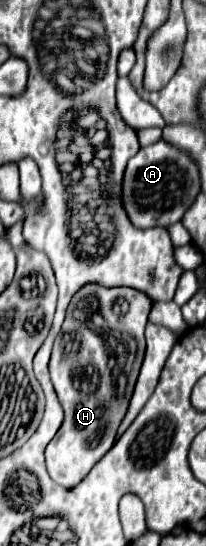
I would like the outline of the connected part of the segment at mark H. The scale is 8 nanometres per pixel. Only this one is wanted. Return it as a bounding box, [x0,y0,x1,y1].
[46,284,190,488]

